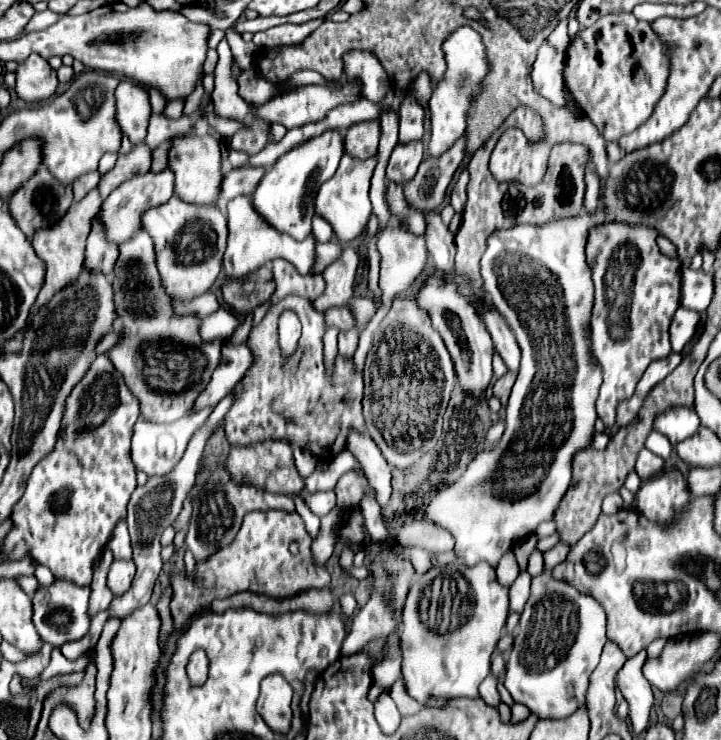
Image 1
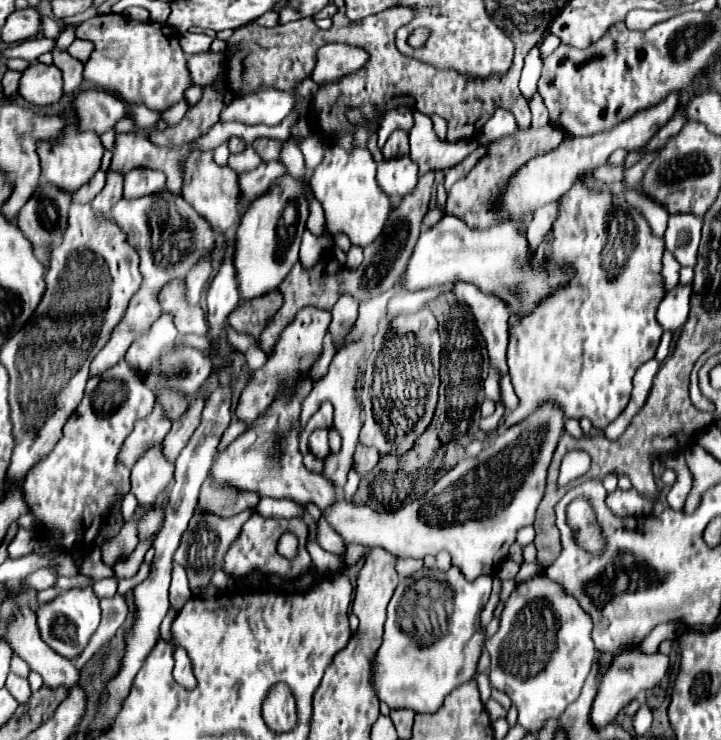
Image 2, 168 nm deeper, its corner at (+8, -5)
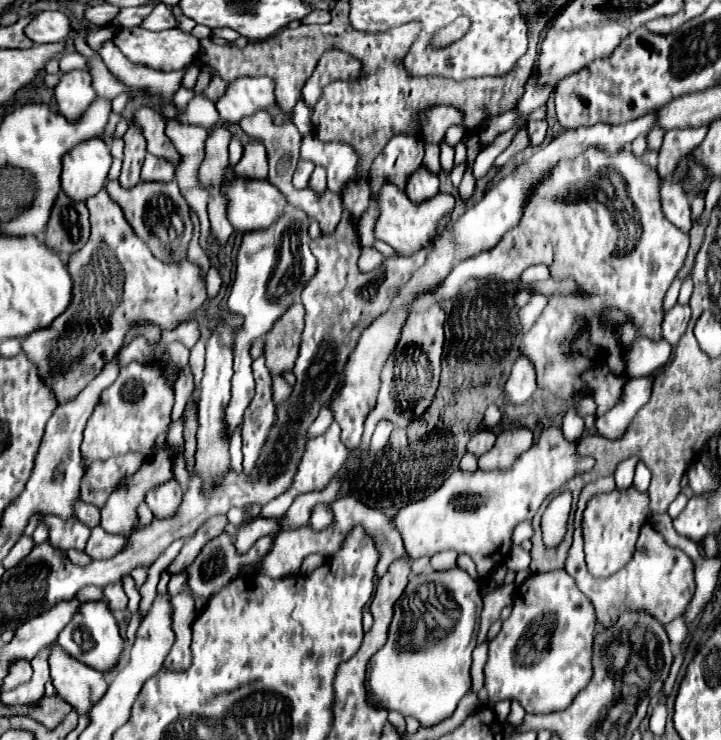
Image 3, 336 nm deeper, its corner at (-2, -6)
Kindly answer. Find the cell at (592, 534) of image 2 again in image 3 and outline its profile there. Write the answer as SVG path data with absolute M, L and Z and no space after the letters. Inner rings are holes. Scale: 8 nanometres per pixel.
M634 486L626 490L614 490L608 494L598 494L588 502L584 510L584 552L588 572L594 578L608 578L616 574L634 554L636 534L640 526L650 520L648 508L648 494L638 492Z

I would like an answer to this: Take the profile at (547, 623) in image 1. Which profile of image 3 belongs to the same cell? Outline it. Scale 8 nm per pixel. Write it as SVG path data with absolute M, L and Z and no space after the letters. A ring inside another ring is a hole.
M552 570L544 574L532 574L522 586L514 592L514 608L508 620L502 622L502 630L488 644L488 662L484 666L484 688L488 692L488 708L494 708L496 702L508 698L518 700L528 714L556 712L566 710L572 704L572 698L590 682L592 678L592 638L594 638L596 616L592 602L580 594L572 576L564 570Z

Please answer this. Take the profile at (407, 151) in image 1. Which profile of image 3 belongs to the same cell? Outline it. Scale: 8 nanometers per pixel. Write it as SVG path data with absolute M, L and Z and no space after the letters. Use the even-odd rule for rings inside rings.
M420 168L416 174L412 174L412 182L408 182L406 194L408 198L412 198L412 202L424 202L432 198L434 194L438 194L438 176L428 174L428 170Z

